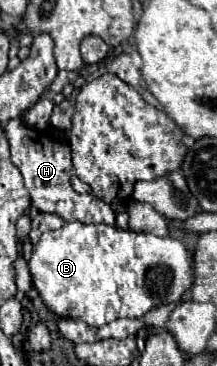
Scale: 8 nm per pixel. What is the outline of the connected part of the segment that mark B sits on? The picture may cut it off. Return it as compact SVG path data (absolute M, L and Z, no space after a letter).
M81 221L43 233L33 245L29 271L49 311L81 319L91 327L103 327L119 317L141 317L159 303L175 303L193 283L193 269L181 241Z

